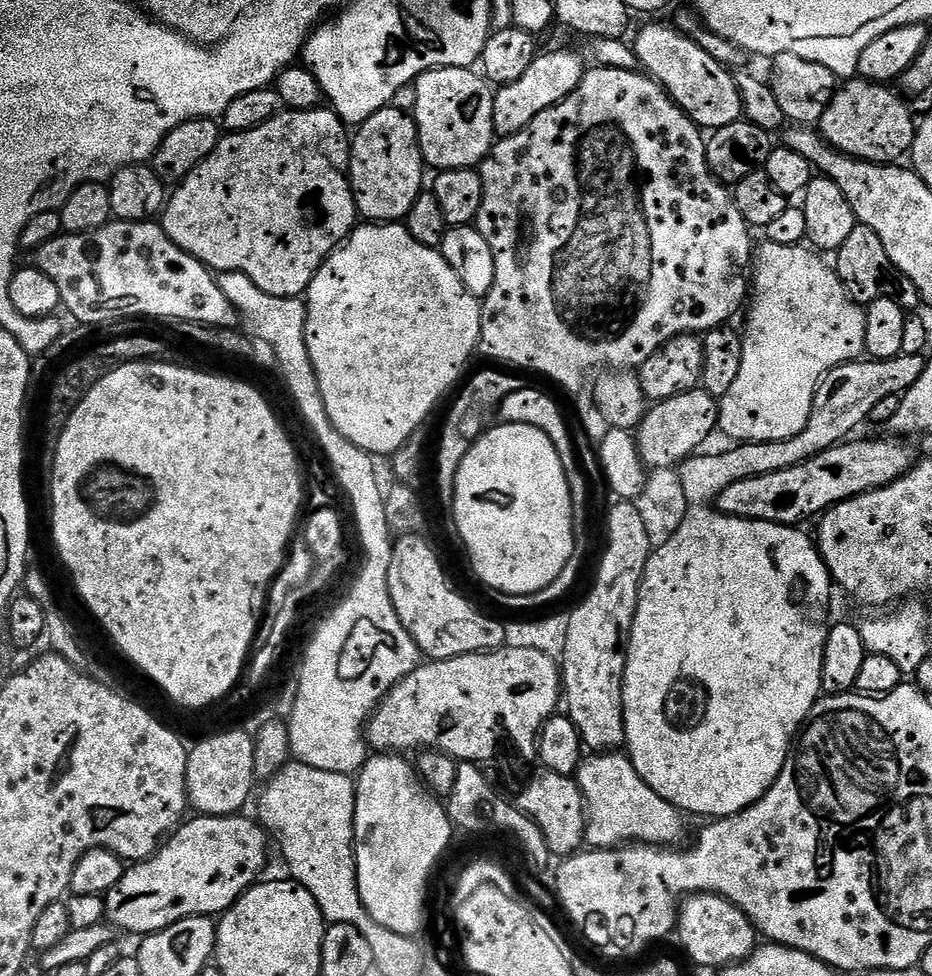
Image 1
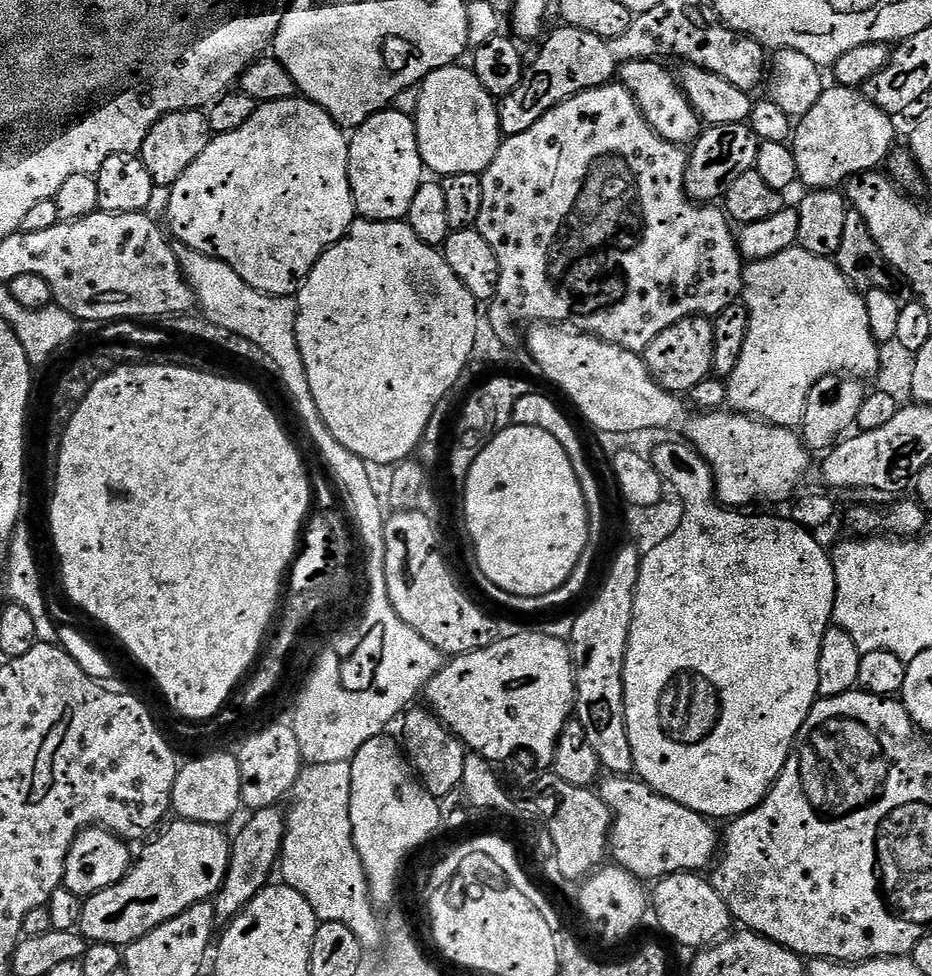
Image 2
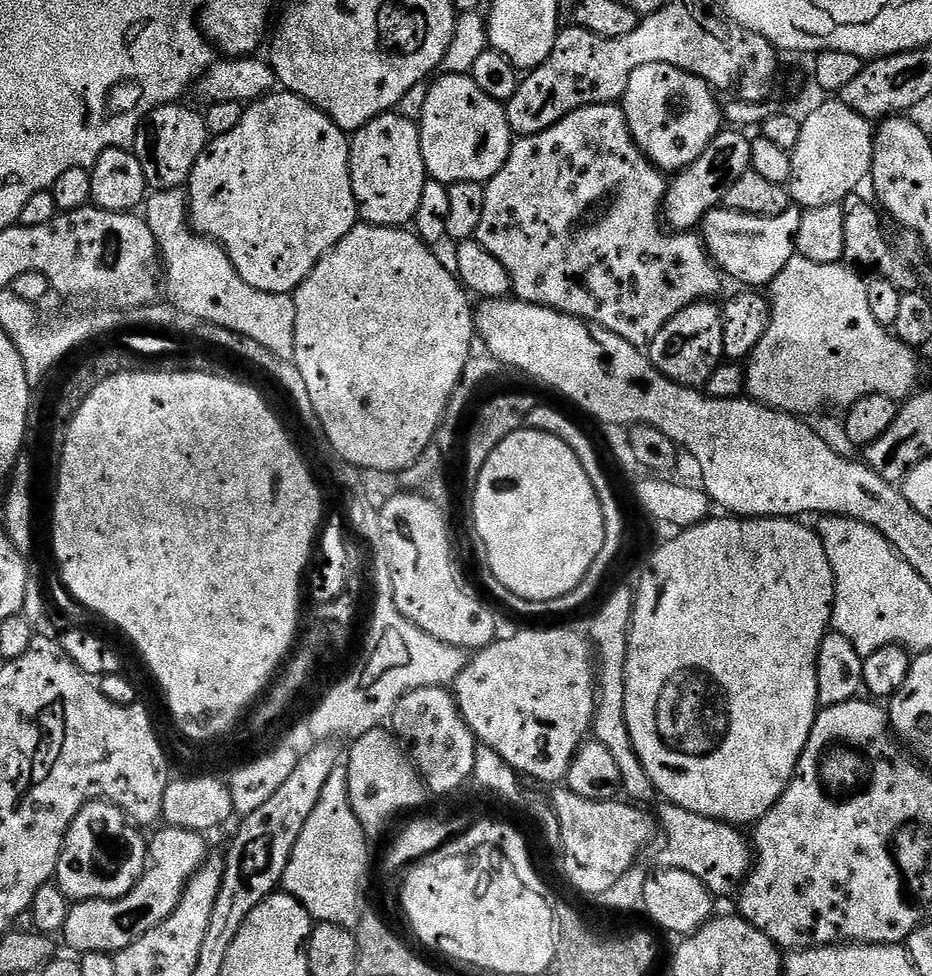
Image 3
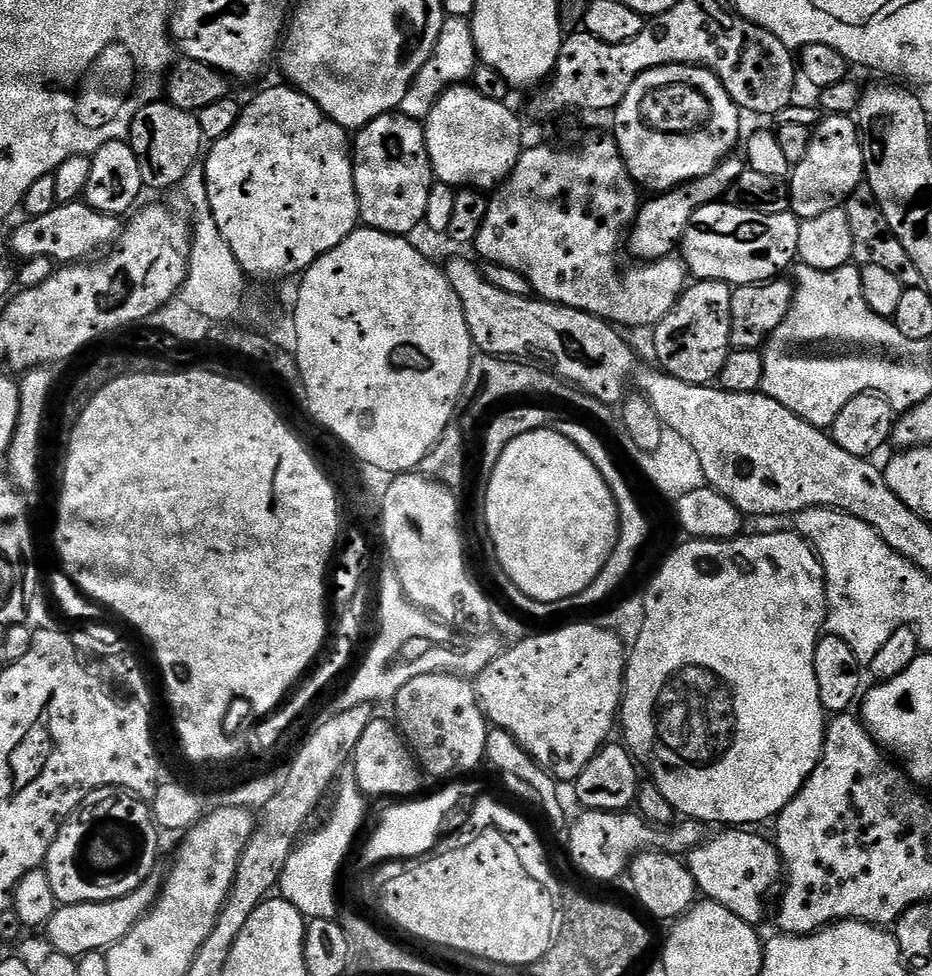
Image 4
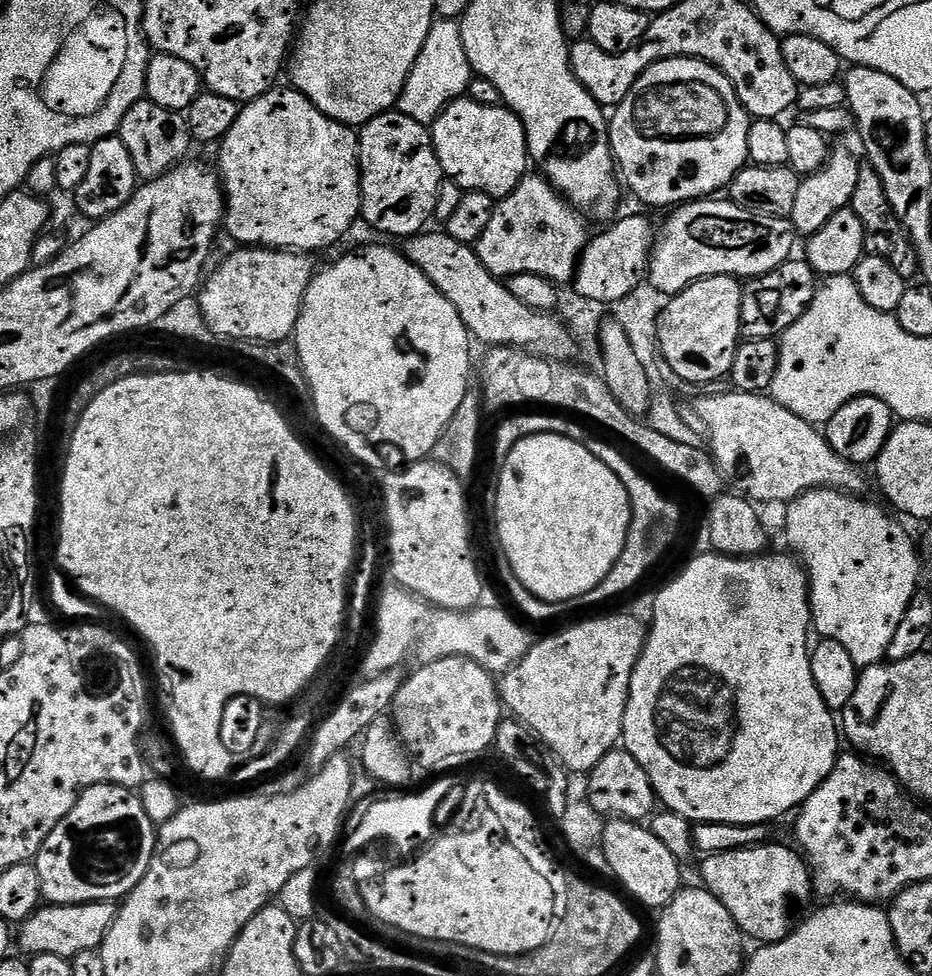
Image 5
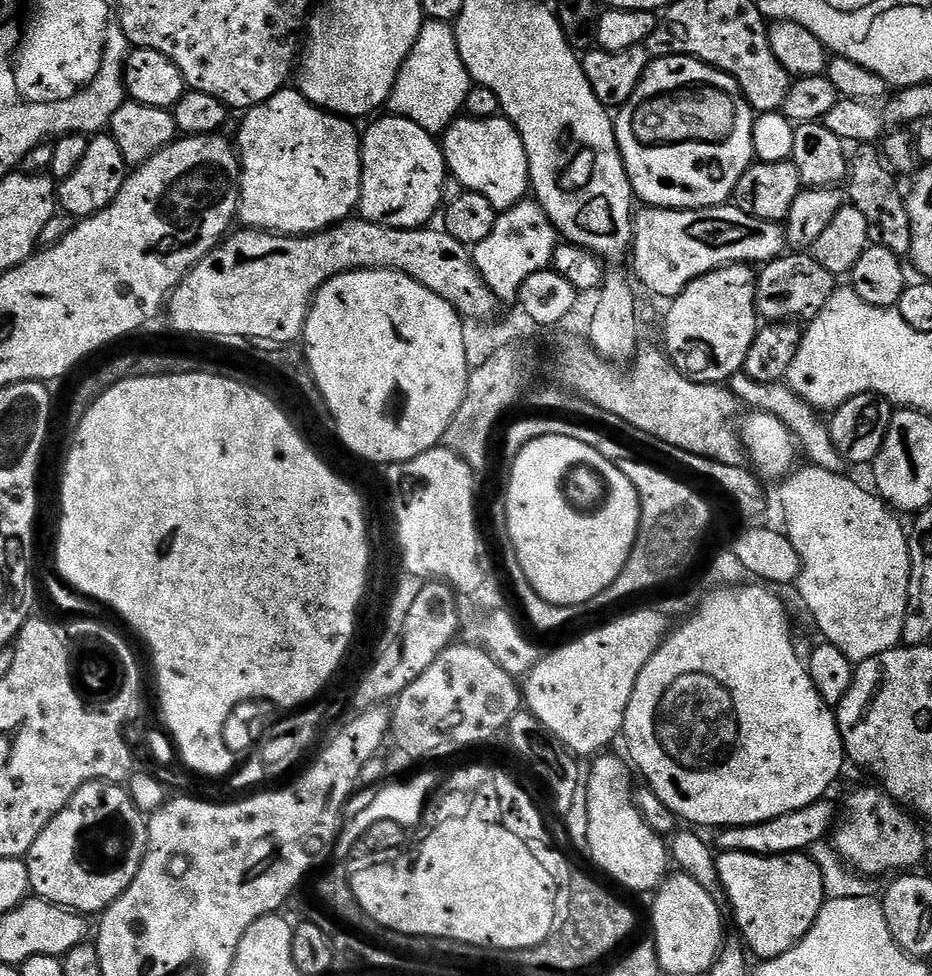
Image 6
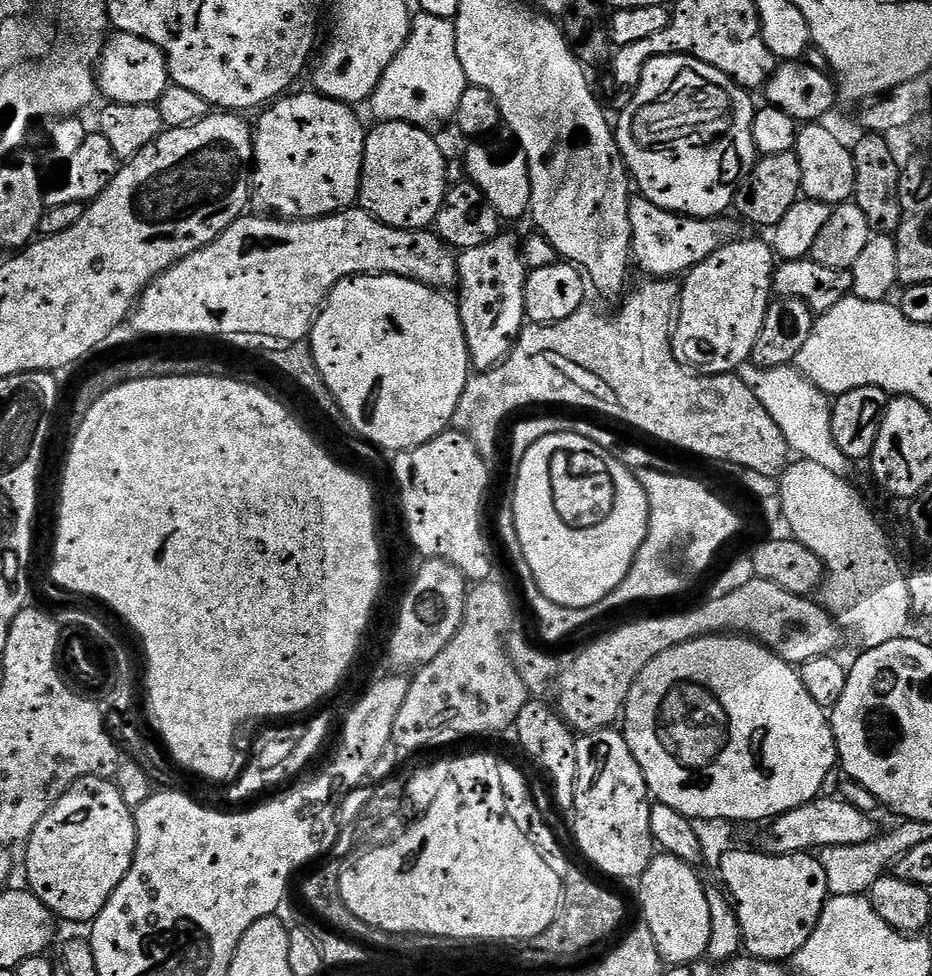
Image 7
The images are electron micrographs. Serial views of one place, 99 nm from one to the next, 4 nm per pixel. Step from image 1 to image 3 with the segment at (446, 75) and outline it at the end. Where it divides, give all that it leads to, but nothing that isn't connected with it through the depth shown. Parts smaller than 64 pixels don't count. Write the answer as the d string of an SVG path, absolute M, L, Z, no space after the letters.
M471 75L444 76L431 81L426 106L418 117L425 173L439 184L484 184L502 170L514 143L505 105L482 94Z

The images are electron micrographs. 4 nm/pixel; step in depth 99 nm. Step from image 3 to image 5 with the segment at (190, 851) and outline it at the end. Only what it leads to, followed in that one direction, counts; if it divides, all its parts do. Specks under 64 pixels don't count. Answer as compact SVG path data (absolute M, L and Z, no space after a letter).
M112 902L41 906L36 909L33 916L29 916L19 925L18 948L21 948L19 951L28 952L24 954L29 957L38 954L58 954L71 960L72 957L82 954L82 950L97 950L104 943L117 911L117 905Z

